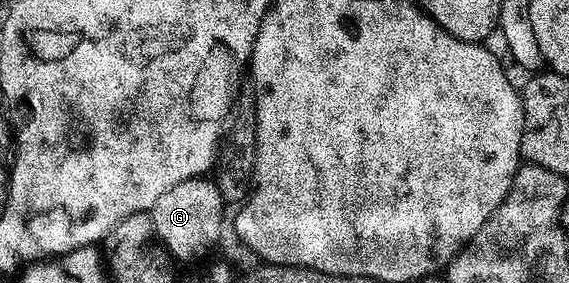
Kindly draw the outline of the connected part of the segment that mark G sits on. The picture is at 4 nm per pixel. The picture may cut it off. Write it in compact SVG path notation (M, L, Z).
M210 177L185 179L157 198L150 210L155 235L176 260L195 260L203 257L217 242L223 230L227 204Z

